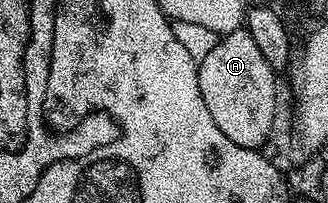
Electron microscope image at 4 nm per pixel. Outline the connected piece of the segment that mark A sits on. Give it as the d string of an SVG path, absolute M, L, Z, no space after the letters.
M240 27L233 33L218 38L219 41L198 62L199 86L213 115L213 123L221 127L221 132L233 143L246 149L259 149L271 133L275 121L275 77L276 70L265 63L257 43Z

